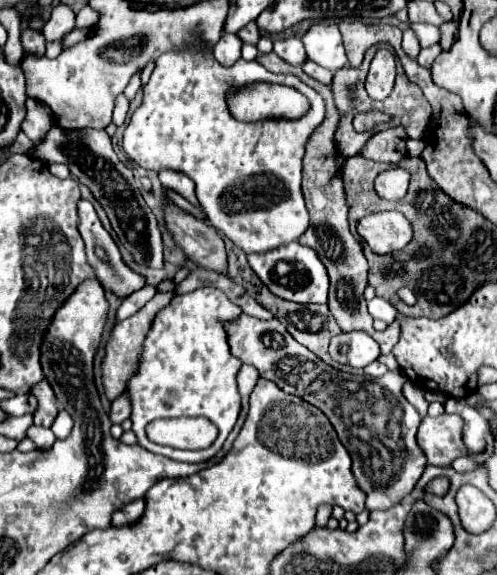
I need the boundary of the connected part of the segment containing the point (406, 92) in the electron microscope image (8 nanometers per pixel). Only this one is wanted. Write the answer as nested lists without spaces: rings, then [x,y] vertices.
[[[397,65],[393,93],[385,101],[375,101],[375,109],[387,115],[397,115],[391,117],[393,125],[403,125],[411,139],[421,139],[425,135],[432,117],[432,109],[425,95],[415,83],[405,77],[401,65]]]

